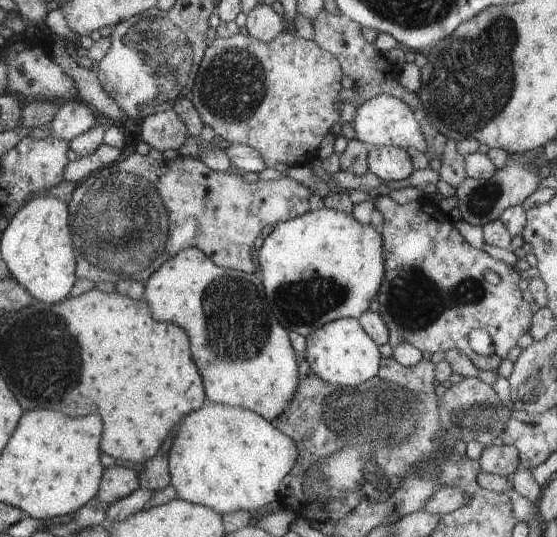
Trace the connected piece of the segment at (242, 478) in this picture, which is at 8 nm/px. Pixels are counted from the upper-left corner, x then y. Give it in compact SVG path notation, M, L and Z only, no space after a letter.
M210 402L201 411L195 411L181 423L168 455L171 484L182 500L192 504L203 504L223 514L231 512L255 512L265 504L279 498L280 483L299 460L299 451L291 438L281 432L270 420L257 412L245 408L214 404Z

